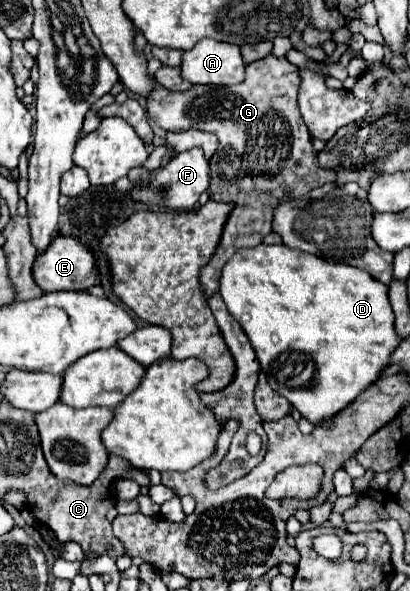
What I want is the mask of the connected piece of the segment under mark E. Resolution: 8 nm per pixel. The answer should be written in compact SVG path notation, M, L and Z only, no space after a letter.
M58 235L50 247L46 249L46 253L38 255L34 261L34 281L42 291L66 291L66 289L74 289L74 291L86 291L88 287L96 285L100 279L94 277L96 271L96 259L92 255L92 251L80 243L76 237L64 237Z

